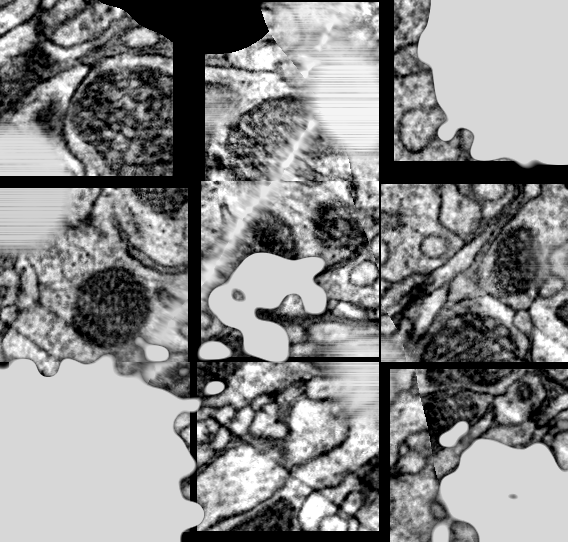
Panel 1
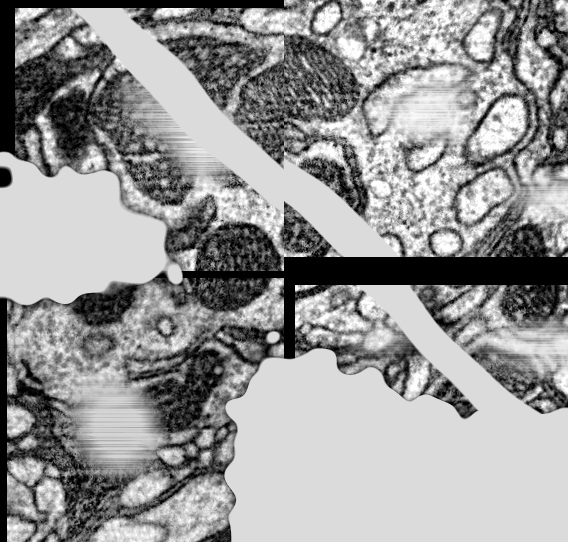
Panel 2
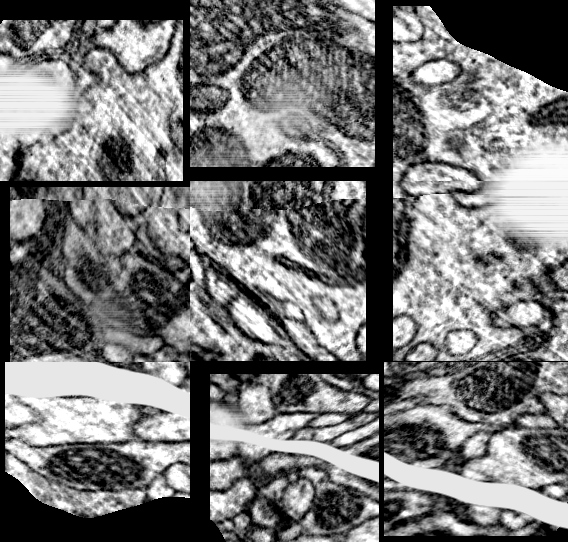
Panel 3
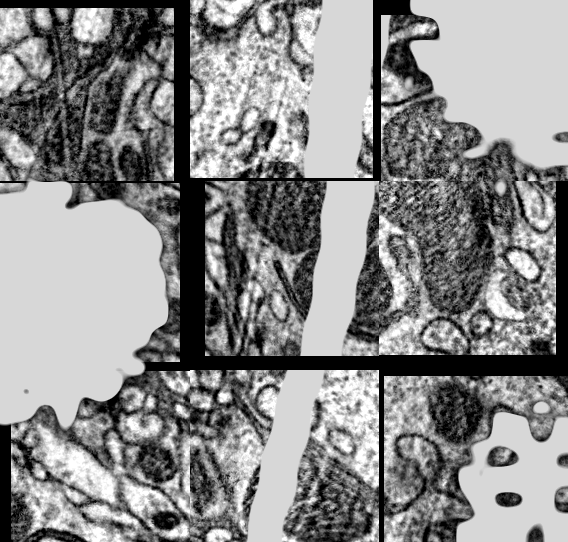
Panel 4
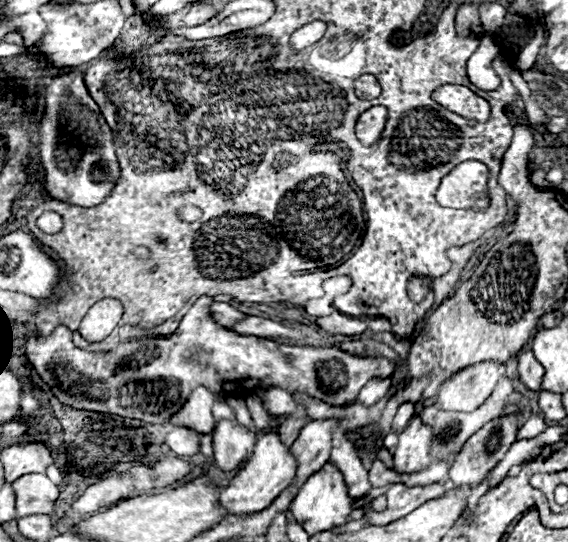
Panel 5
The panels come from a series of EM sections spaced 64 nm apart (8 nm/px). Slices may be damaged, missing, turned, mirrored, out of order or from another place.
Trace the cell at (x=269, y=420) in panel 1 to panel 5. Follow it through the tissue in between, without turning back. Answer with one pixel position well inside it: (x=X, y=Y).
(x=233, y=442)

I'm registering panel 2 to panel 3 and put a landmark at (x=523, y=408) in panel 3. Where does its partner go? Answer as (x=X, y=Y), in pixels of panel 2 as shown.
(x=564, y=311)

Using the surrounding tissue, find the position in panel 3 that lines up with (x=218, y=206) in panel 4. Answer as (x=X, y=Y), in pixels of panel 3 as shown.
(x=199, y=262)

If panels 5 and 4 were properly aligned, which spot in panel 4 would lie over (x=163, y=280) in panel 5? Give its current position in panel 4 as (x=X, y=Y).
(x=222, y=150)

